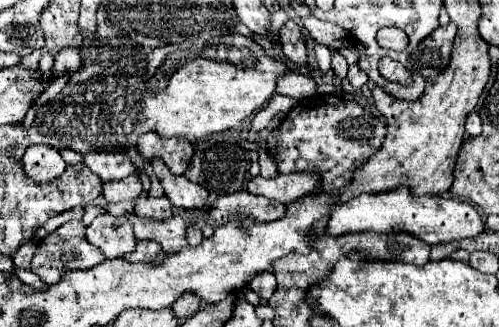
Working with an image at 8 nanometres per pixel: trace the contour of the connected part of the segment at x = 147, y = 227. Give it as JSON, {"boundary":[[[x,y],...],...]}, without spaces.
{"boundary":[[[127,213],[125,219],[131,221],[137,239],[153,239],[153,241],[161,243],[161,247],[167,255],[173,253],[173,251],[179,251],[181,247],[187,245],[185,221],[181,217],[155,221],[155,219],[139,217],[135,213]]]}

